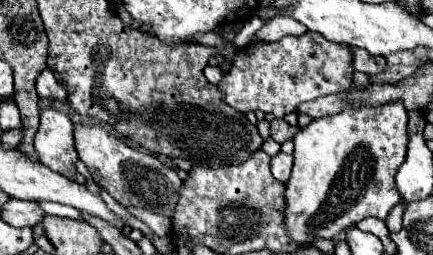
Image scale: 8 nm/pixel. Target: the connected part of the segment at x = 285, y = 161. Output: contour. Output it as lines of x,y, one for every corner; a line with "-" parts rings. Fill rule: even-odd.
279,152
277,156
271,158
271,172
279,182
287,182
289,174
291,174
291,166
293,166
293,156
291,154
283,154

